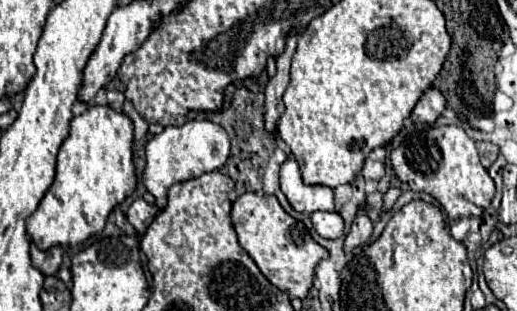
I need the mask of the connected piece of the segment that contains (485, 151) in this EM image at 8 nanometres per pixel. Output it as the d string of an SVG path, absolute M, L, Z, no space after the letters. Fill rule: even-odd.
M479 141L477 143L477 151L479 151L479 157L481 157L481 163L485 169L491 167L491 163L497 159L499 155L499 147L495 143L489 143L489 141Z

